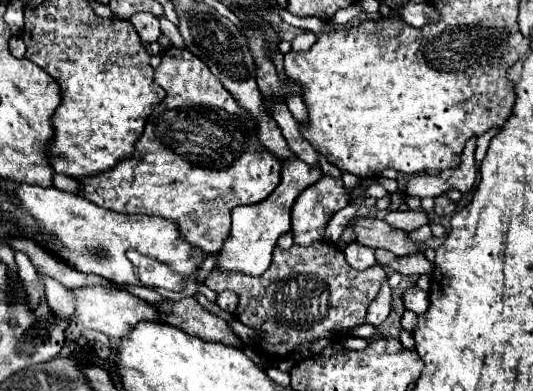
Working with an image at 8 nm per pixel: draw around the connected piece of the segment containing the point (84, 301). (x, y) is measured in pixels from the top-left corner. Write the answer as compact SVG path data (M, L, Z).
M80 287L80 289L72 289L76 295L76 319L94 331L102 331L112 339L122 339L124 335L128 335L132 331L132 327L140 321L162 321L158 309L148 303L138 299L136 295L132 295L126 289L110 289L110 287Z

